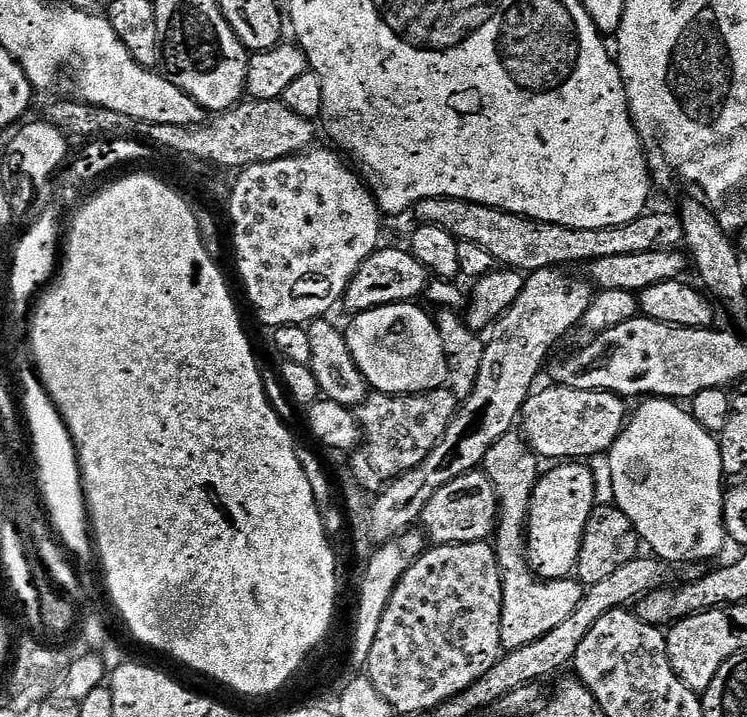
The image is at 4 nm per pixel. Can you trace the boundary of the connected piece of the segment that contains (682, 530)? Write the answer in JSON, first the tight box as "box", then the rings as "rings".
{"box":[607,397,726,566],"rings":[[[649,397],[644,401],[632,414],[629,415],[627,422],[621,432],[621,437],[612,443],[607,453],[608,472],[610,474],[610,484],[612,486],[612,494],[614,496],[613,503],[629,518],[634,527],[634,531],[639,537],[639,541],[653,551],[651,552],[657,559],[661,559],[664,563],[675,566],[678,562],[698,562],[700,560],[710,560],[714,556],[714,548],[720,548],[726,544],[726,533],[724,531],[723,522],[723,493],[722,472],[724,470],[724,453],[720,449],[717,437],[701,426],[691,413],[684,407],[680,408],[679,403],[671,399],[660,397]]]}

